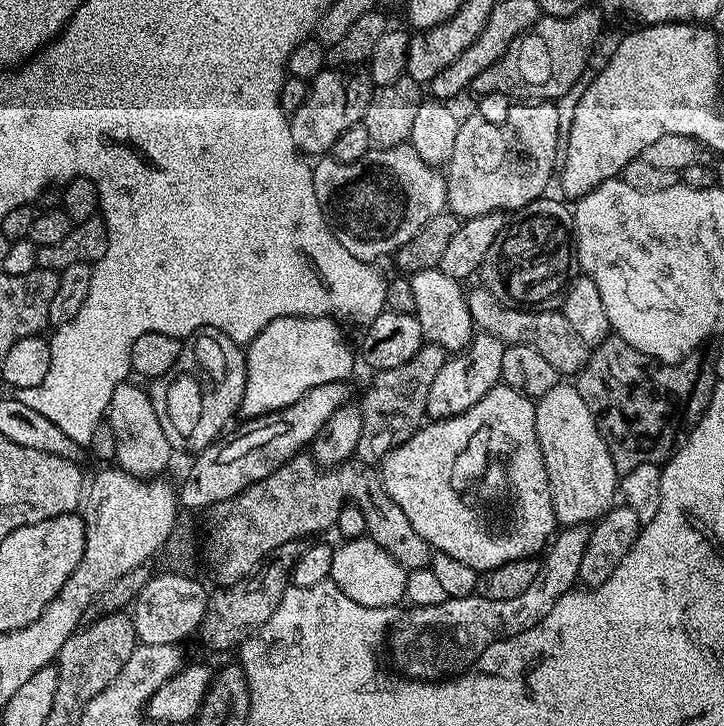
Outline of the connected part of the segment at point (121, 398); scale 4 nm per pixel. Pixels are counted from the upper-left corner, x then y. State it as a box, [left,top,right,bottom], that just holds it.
[106,382,174,478]

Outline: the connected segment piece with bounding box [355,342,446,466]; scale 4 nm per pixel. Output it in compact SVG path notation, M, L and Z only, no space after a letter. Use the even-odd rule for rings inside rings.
M425 342L402 366L382 370L373 375L372 385L362 403L362 435L358 438L355 459L373 466L379 465L398 446L402 446L425 423L428 411L426 398L430 395L430 385L434 383L438 370L442 370L446 350L437 344Z

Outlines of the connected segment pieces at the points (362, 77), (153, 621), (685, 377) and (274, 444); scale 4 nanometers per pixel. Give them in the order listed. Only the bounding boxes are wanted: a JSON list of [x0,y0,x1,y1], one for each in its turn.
[[288,66,374,158],[131,574,209,646],[574,334,696,474],[178,381,349,510]]

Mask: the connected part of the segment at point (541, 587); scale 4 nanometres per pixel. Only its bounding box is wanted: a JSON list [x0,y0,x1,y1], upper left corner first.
[388,524,589,682]

